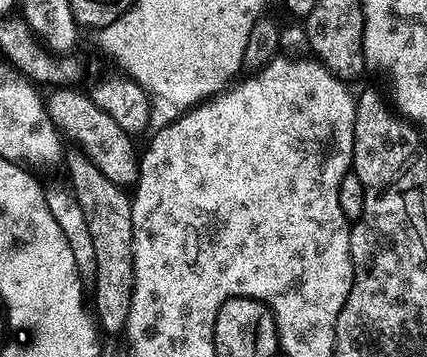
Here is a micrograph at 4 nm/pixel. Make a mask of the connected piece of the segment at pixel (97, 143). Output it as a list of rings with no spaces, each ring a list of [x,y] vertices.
[[[58,86],[53,89],[54,92],[49,97],[45,97],[44,105],[48,118],[54,124],[58,135],[70,140],[75,149],[87,156],[88,159],[112,182],[123,186],[133,186],[138,182],[138,162],[139,153],[134,153],[134,144],[131,133],[124,131],[109,116],[92,102],[92,98],[85,91],[77,92],[74,86]]]

